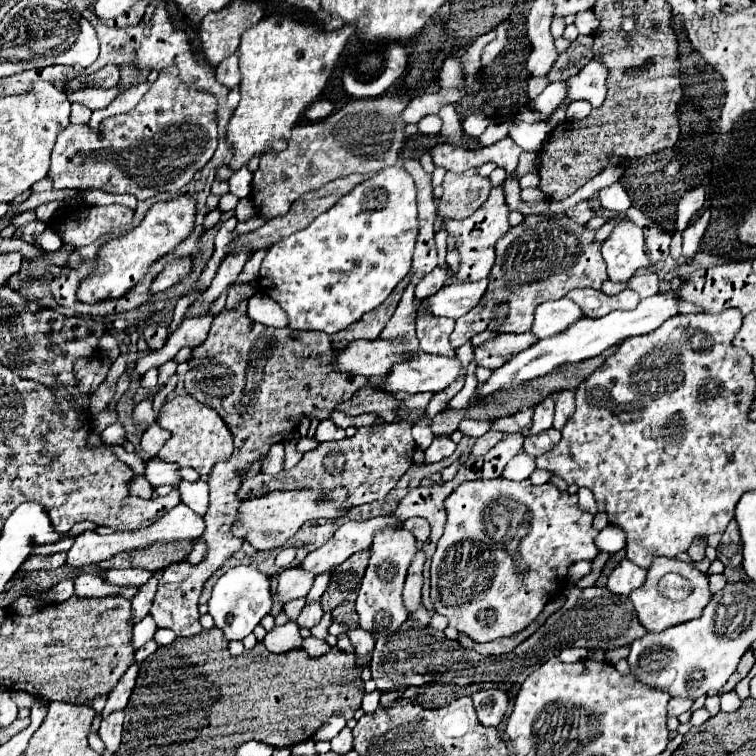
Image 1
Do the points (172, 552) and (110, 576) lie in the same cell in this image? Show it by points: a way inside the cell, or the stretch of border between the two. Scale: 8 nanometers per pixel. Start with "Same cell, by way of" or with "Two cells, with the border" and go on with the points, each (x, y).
Two cells, with the border (106, 571), (110, 569), (140, 568), (143, 570), (153, 571), (155, 574)

